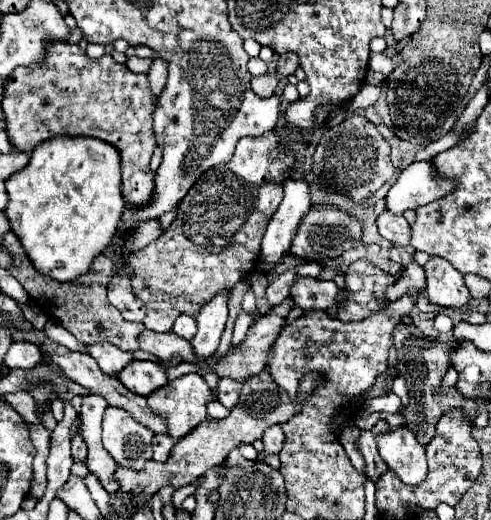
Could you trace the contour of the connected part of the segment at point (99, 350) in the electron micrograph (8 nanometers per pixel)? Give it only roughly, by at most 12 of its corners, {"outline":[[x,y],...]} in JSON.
{"outline":[[112,343],[88,347],[104,375],[118,373],[134,361],[132,353],[120,351]]}

